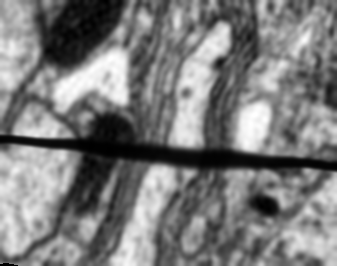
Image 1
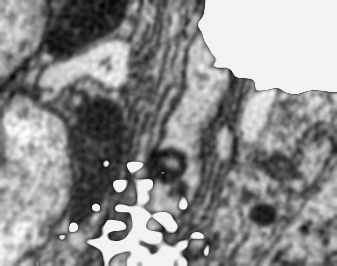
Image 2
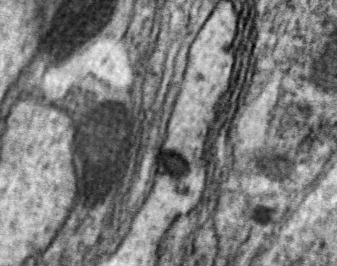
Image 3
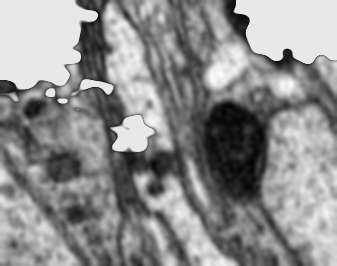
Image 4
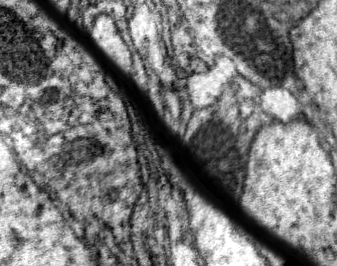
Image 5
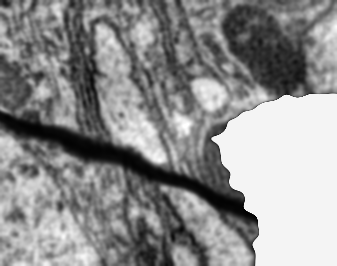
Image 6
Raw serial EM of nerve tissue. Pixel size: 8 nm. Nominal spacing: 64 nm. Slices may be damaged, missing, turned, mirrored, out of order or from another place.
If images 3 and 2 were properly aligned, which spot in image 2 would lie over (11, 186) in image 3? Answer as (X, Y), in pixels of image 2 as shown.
(12, 187)

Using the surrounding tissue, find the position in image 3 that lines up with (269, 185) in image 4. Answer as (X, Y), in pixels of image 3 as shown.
(67, 185)

